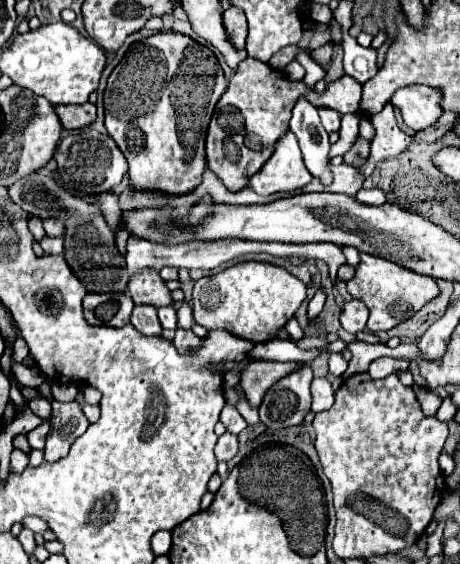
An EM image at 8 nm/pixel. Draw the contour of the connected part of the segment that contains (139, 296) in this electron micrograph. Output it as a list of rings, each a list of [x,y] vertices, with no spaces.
[[[140,271],[132,275],[128,283],[128,295],[136,305],[152,305],[152,307],[172,305],[174,309],[180,307],[172,301],[172,295],[166,283],[160,279],[158,271]]]

